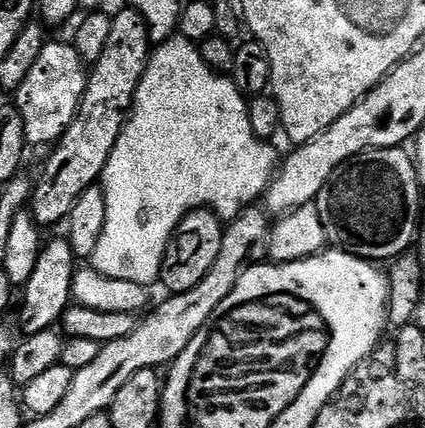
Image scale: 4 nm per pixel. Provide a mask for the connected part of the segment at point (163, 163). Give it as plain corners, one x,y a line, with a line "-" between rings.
175,36
168,42
163,42
154,47
150,62
147,63
147,71
141,80
141,84
135,93
135,104
131,107
131,113
127,122
123,126
123,131
119,134
117,144
109,156
109,160
103,169
101,185
105,192
105,232
101,232
101,240
97,248
90,256
90,269
101,272
113,280
133,280
133,284
141,284
150,287
159,282
159,273
163,267
163,254
167,251
167,245
175,229
179,227
179,222
186,214
200,208
210,208
223,220
234,220
244,210
252,204
258,203
267,192
273,175
277,170
277,158
275,162
275,150
264,139
258,138
253,132
251,123
251,111
249,109
248,99
244,91
240,90
238,85
230,77
218,74
212,70
211,65
199,55
198,45
194,41
182,36

